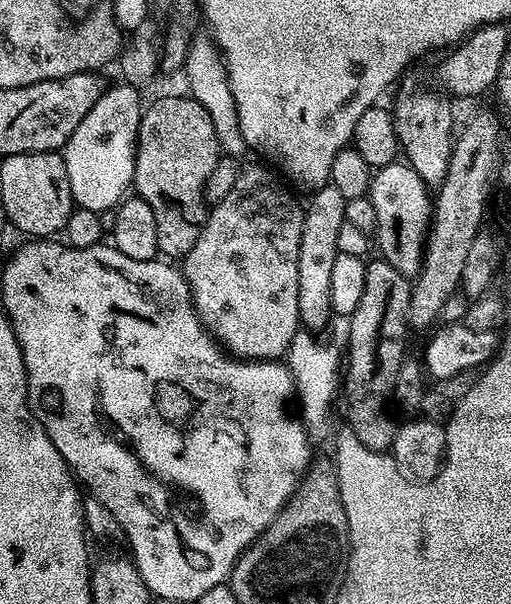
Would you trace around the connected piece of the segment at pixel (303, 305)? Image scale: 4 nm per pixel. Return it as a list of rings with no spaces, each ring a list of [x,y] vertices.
[[[332,186],[319,188],[304,208],[300,258],[298,259],[298,318],[307,329],[318,330],[330,312],[330,278],[332,262],[339,250],[336,238],[342,221],[346,218],[346,199]]]

